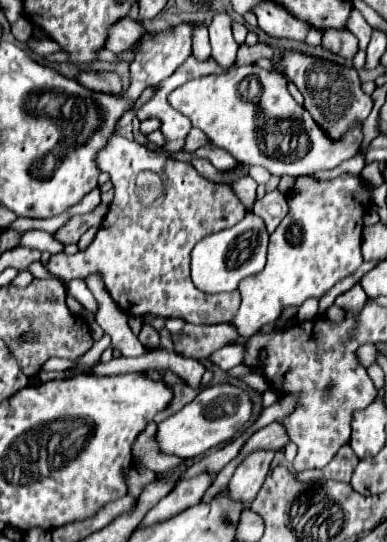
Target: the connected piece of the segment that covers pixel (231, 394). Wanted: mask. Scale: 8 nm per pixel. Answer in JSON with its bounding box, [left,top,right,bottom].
[156,385,252,459]

